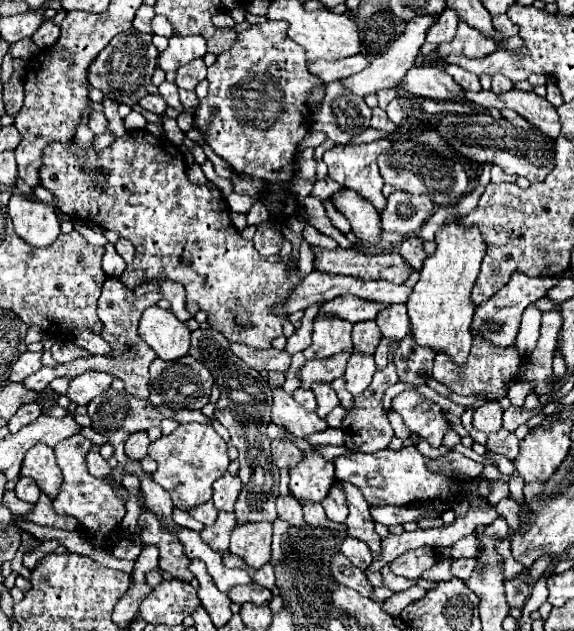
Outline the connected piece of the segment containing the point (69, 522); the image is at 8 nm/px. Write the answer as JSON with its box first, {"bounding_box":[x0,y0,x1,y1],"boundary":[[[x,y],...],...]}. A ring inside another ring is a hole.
{"bounding_box":[22,494,80,530],"boundary":[[[40,494],[40,500],[34,504],[34,508],[28,514],[22,516],[22,520],[42,524],[42,526],[54,526],[62,530],[80,530],[80,524],[76,520],[56,514],[52,508],[52,498],[44,494]]]}

